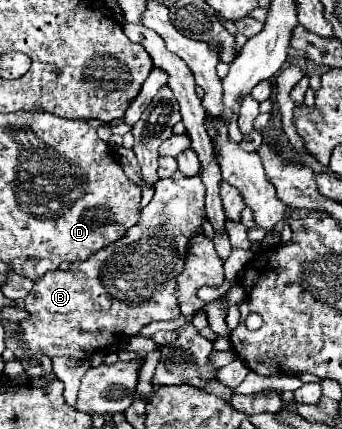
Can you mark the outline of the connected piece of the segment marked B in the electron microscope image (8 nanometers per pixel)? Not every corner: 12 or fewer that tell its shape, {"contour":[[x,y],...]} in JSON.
{"contour":[[200,173],[156,183],[124,237],[34,281],[34,357],[174,319],[208,221]]}

